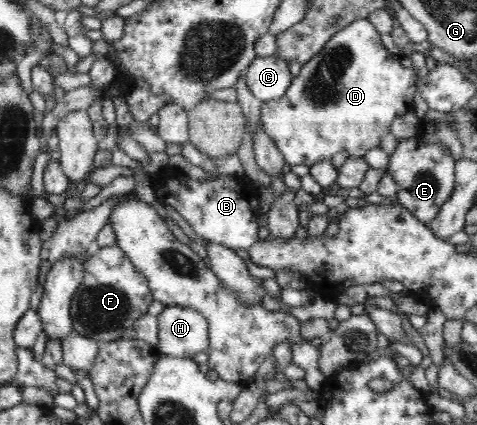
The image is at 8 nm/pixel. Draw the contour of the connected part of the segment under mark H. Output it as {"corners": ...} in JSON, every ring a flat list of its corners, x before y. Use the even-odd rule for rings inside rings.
{"corners":[[167,306,157,316,158,350,164,355,193,358,198,352,206,352,209,345,209,324,204,315,196,309,182,306]]}

